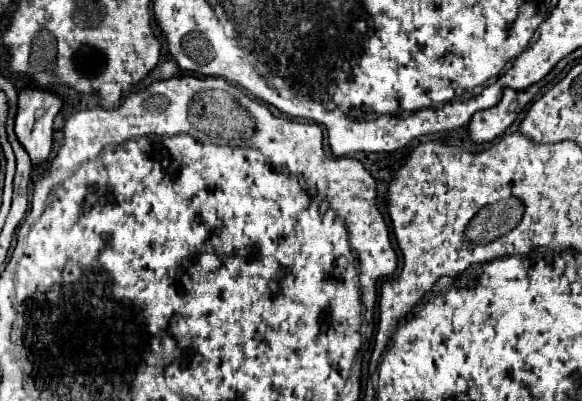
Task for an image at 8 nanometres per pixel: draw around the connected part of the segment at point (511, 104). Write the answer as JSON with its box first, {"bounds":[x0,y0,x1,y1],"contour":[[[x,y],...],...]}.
{"bounds":[467,83,541,145],"contour":[[[539,83],[521,93],[513,93],[507,89],[505,97],[493,109],[477,111],[475,117],[467,125],[471,143],[483,145],[483,143],[493,141],[495,137],[499,137],[517,119],[517,111],[523,109],[539,93],[539,89],[541,89]]]}

